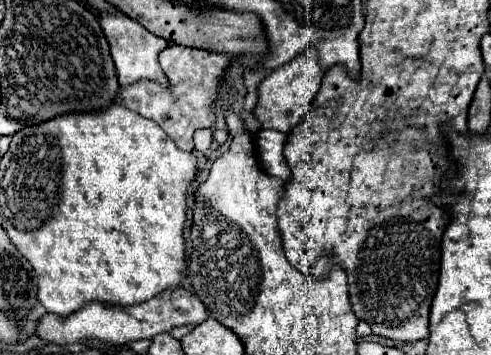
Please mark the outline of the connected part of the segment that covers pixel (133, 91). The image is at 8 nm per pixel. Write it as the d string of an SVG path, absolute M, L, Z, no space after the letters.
M170 44L158 56L158 60L160 60L164 74L170 80L170 90L164 90L160 84L154 84L154 82L138 82L128 88L122 88L120 100L122 100L122 104L126 104L126 108L130 108L130 110L138 112L140 116L150 118L158 126L162 126L166 130L166 134L178 144L178 148L194 150L192 134L198 128L212 128L212 124L214 124L214 112L210 108L210 102L216 96L218 80L224 74L230 56Z

